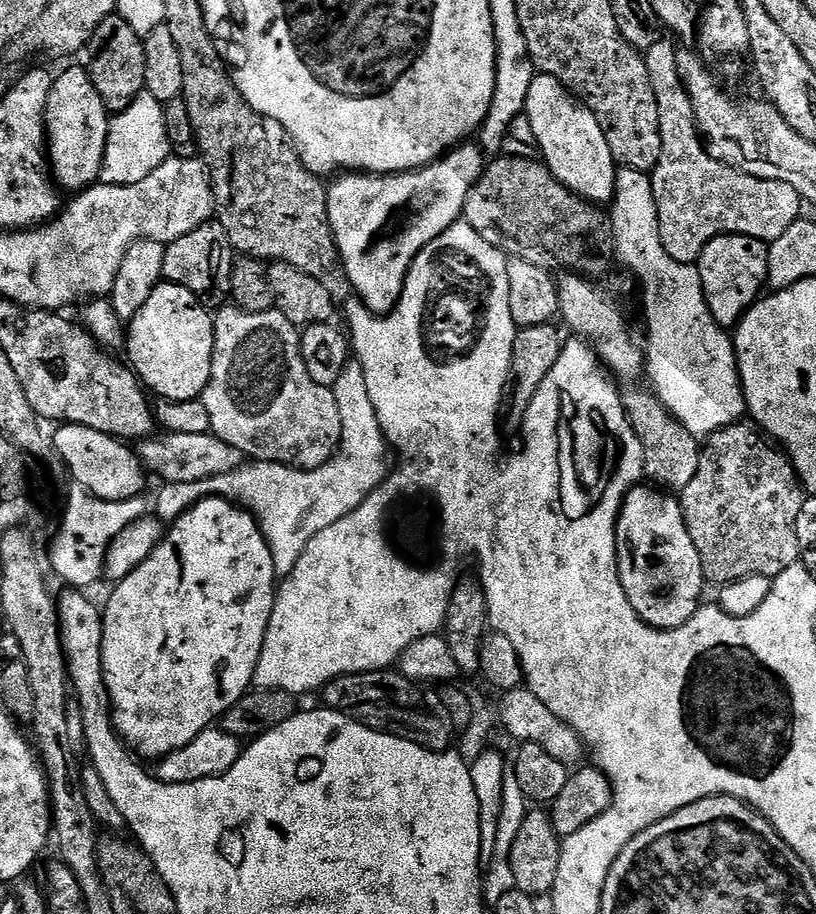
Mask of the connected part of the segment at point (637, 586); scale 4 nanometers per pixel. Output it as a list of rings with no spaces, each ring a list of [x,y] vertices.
[[[644,487],[629,492],[618,521],[619,531],[628,532],[628,560],[626,556],[621,563],[620,578],[645,622],[654,628],[680,628],[702,606],[700,595],[706,585],[702,558],[679,499],[667,491]]]

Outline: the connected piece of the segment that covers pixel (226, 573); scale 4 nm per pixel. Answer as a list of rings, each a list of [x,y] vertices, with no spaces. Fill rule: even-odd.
[[[211,496],[199,502],[182,514],[171,525],[164,541],[139,564],[125,580],[119,581],[109,598],[112,609],[106,612],[106,635],[104,638],[103,661],[106,665],[106,687],[114,709],[114,727],[121,737],[137,753],[144,756],[163,758],[174,751],[194,742],[207,728],[213,727],[234,705],[253,687],[258,676],[260,655],[267,645],[272,626],[272,617],[276,614],[276,597],[278,595],[278,565],[272,556],[271,543],[256,516],[240,504],[222,496]]]

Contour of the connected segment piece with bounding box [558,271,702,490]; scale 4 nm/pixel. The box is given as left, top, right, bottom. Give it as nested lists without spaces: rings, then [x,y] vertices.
[[[565,271],[559,277],[558,287],[562,320],[576,331],[573,333],[577,337],[587,340],[595,348],[600,363],[618,381],[628,420],[644,447],[647,475],[653,476],[657,480],[655,483],[665,489],[683,490],[687,484],[694,482],[694,474],[698,474],[702,444],[697,436],[686,430],[686,426],[676,421],[651,387],[640,385],[640,379],[646,376],[646,352],[641,341],[639,344],[628,329],[623,306],[616,301],[615,294],[603,288],[600,282],[574,272]]]

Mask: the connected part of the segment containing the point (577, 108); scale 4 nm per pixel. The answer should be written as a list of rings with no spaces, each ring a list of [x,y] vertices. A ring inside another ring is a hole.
[[[536,74],[530,82],[523,115],[528,116],[532,136],[540,147],[539,155],[554,178],[583,200],[590,200],[597,206],[611,205],[616,198],[618,165],[606,142],[606,134],[591,110],[581,104],[567,86],[558,82],[558,78]]]

